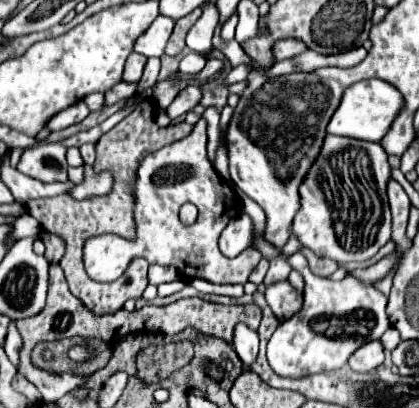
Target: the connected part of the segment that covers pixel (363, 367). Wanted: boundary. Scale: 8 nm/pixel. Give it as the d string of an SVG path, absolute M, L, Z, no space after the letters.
M369 342L363 344L351 358L349 358L349 368L355 372L373 372L375 368L379 368L385 360L385 352L381 342Z

